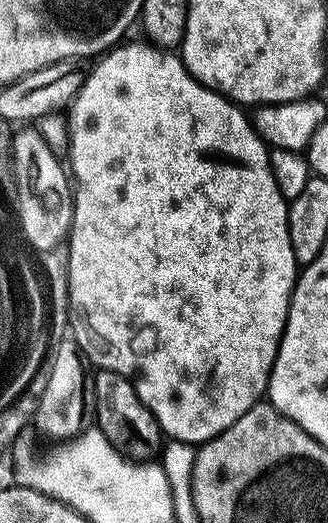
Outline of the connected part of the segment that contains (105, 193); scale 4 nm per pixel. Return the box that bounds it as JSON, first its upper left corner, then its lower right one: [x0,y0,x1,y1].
[67,40,299,446]

